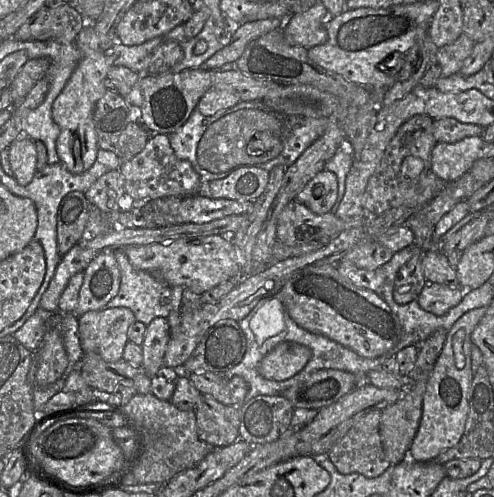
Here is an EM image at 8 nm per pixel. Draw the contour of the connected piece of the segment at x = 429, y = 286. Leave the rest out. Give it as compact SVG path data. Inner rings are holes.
M427 283L417 297L419 306L436 316L445 315L463 298L463 289L457 285Z

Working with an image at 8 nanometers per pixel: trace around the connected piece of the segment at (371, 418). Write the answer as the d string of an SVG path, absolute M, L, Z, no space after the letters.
M373 409L353 424L344 437L328 452L330 461L341 474L359 473L367 478L380 476L391 465L384 453L380 437L382 410Z

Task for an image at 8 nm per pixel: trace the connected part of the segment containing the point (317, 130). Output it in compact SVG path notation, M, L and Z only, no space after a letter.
M240 101L235 106L205 116L195 108L188 121L170 135L175 155L191 163L203 187L233 171L256 166L271 171L275 166L291 166L327 129L328 118L302 117L278 113L262 101Z

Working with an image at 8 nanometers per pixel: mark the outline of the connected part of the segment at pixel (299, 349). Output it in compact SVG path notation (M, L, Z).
M282 342L264 356L258 371L265 379L284 381L300 372L311 356L312 352L308 347Z

